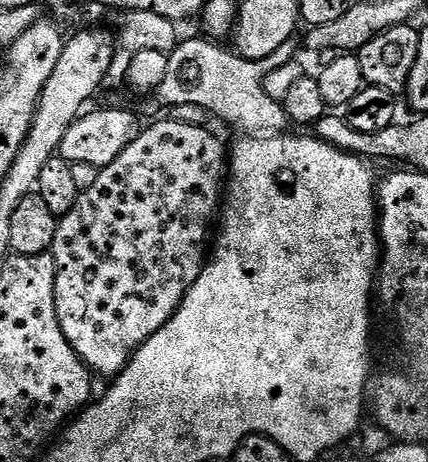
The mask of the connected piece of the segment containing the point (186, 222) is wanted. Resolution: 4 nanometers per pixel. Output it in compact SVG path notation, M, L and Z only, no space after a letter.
M170 120L157 122L154 126L149 126L140 131L137 139L111 164L100 167L96 171L97 179L89 187L82 189L77 195L75 208L71 212L60 215L53 241L52 256L57 265L57 275L55 276L55 312L59 316L59 328L63 328L63 336L75 348L75 352L81 361L89 367L94 375L116 376L121 373L125 365L133 358L133 354L144 344L179 308L183 296L199 280L202 268L207 264L207 243L211 238L209 225L213 222L213 213L218 213L219 203L223 198L223 187L227 182L227 146L224 146L219 139L210 131L211 129L195 124L179 123Z

